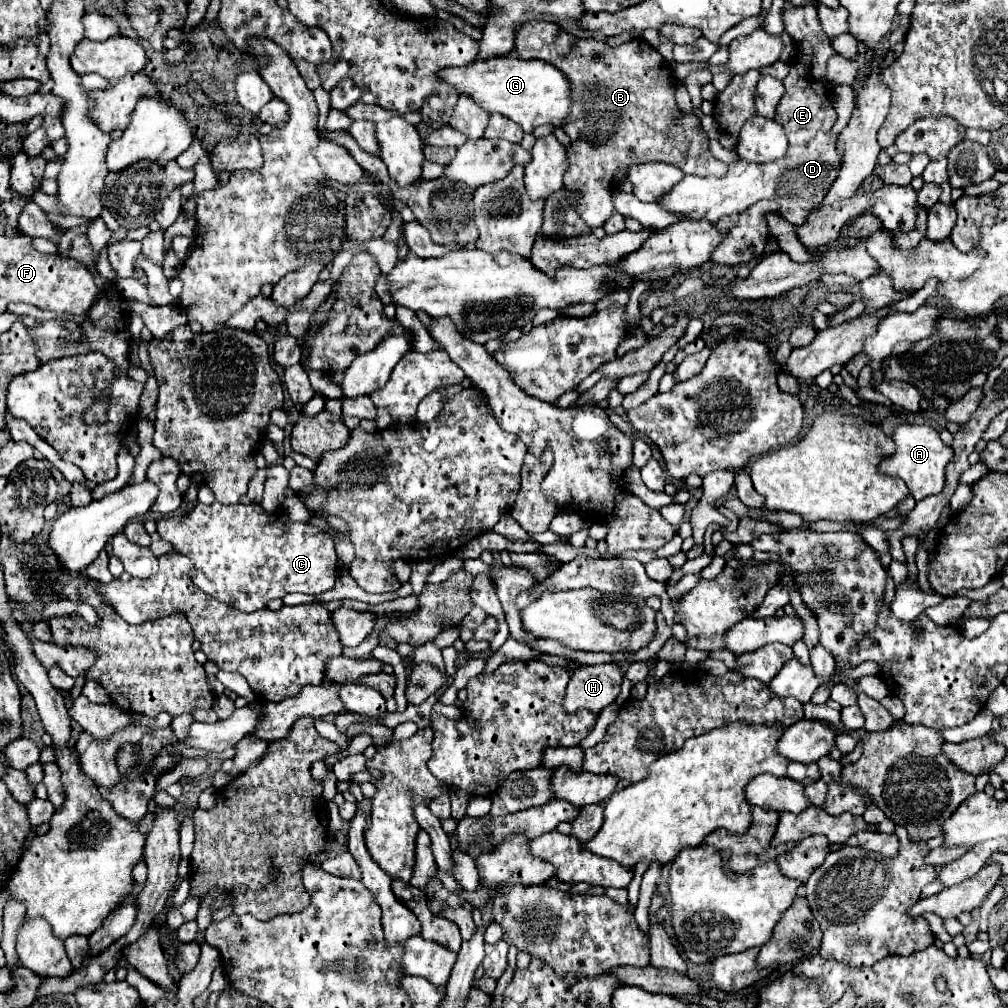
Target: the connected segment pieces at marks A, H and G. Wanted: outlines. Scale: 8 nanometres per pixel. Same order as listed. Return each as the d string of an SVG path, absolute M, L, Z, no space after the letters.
M899 424L891 438L895 442L895 454L879 464L879 472L901 478L915 500L939 494L945 484L945 466L951 460L951 448L941 442L939 432L927 424Z
M599 664L599 666L583 666L573 672L563 708L567 714L575 714L585 708L593 714L599 714L605 706L609 706L621 690L621 670L619 664Z
M513 56L489 58L483 62L473 62L465 68L445 68L441 78L455 84L459 92L475 98L479 106L487 112L499 112L513 122L517 122L525 132L533 132L541 124L563 126L573 104L569 78L545 60L521 60Z

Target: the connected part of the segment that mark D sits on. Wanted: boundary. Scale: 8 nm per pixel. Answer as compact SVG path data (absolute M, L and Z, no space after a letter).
M819 132L815 140L805 146L789 146L787 156L775 164L747 164L735 160L729 164L729 172L723 178L699 178L685 176L671 192L661 196L657 202L669 212L681 214L683 218L699 220L705 218L715 224L719 218L733 212L743 212L759 200L775 200L783 210L783 218L793 226L805 224L807 216L823 204L835 180L835 168L839 166L839 154L835 152L835 134Z

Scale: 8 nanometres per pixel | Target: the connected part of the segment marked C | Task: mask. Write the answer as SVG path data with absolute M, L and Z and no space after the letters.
M213 502L209 506L197 504L187 516L171 514L157 518L157 532L163 540L169 540L177 552L189 556L195 564L191 568L195 586L199 586L205 594L213 596L219 602L231 604L241 612L255 612L267 608L267 604L275 598L283 598L289 592L303 594L323 594L333 588L337 578L337 562L333 538L327 532L321 532L309 524L291 522L287 516L265 512L259 504L233 504L225 506L221 502Z

